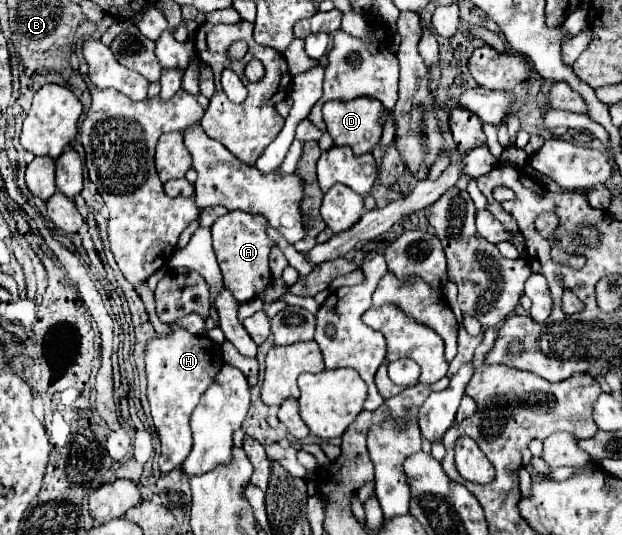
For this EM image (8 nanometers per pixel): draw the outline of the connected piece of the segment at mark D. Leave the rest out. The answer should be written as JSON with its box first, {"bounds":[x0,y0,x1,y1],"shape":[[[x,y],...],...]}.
{"bounds":[323,97,381,155],"shape":[[[373,97],[327,101],[323,119],[335,145],[349,145],[355,155],[369,153],[381,139],[381,103]]]}

